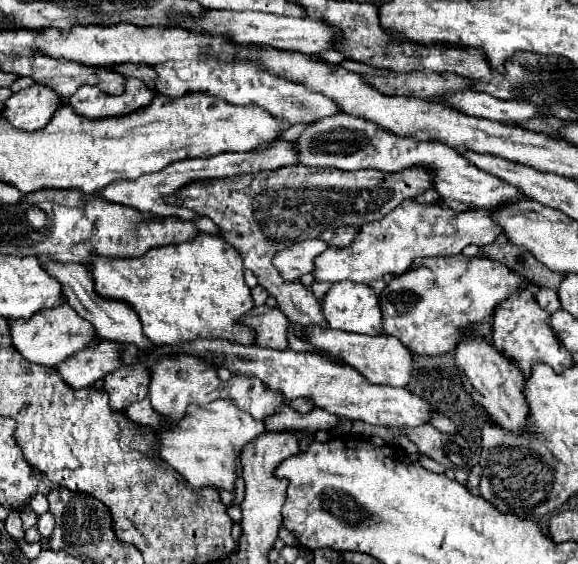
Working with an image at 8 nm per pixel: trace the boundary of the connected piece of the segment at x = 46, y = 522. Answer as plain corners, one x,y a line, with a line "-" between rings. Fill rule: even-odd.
47,511
43,515
39,515
39,523
37,523
37,529
43,537
49,537
53,533
53,515

